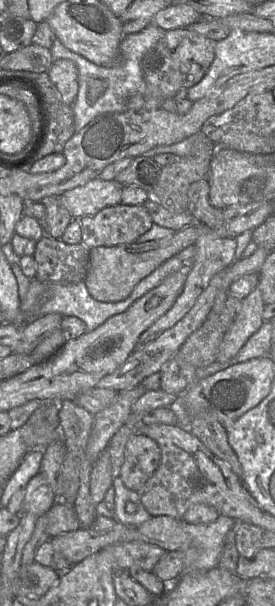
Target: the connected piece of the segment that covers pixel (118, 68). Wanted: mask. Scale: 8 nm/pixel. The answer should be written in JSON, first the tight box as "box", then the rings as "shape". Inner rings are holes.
{"box":[50,24,165,131],"shape":[[[148,24],[142,30],[124,35],[119,44],[118,63],[113,67],[99,66],[67,49],[55,37],[50,48],[52,63],[58,59],[71,60],[78,72],[78,91],[72,105],[74,114],[74,130],[79,131],[87,125],[93,118],[103,113],[123,112],[127,110],[127,99],[135,94],[145,95],[146,83],[143,78],[141,61],[143,56],[161,39],[165,31],[161,28]],[[92,78],[103,79],[107,83],[107,88],[103,95],[94,102],[90,102],[87,96],[88,80]]]}

